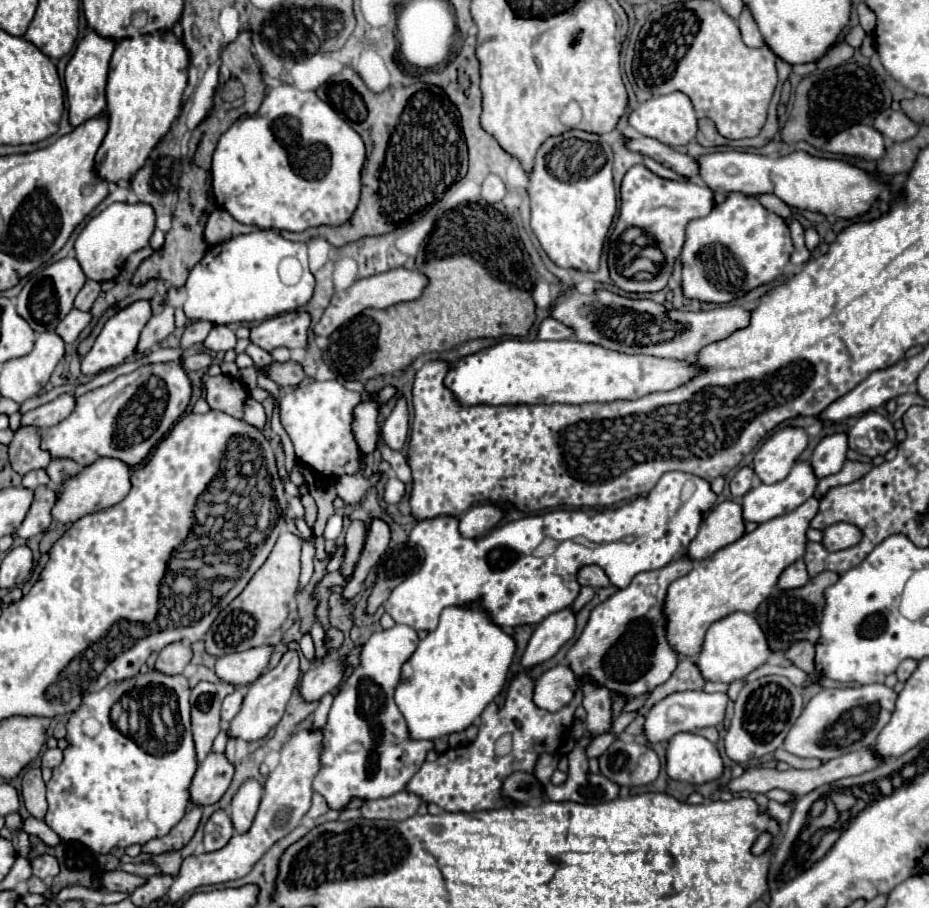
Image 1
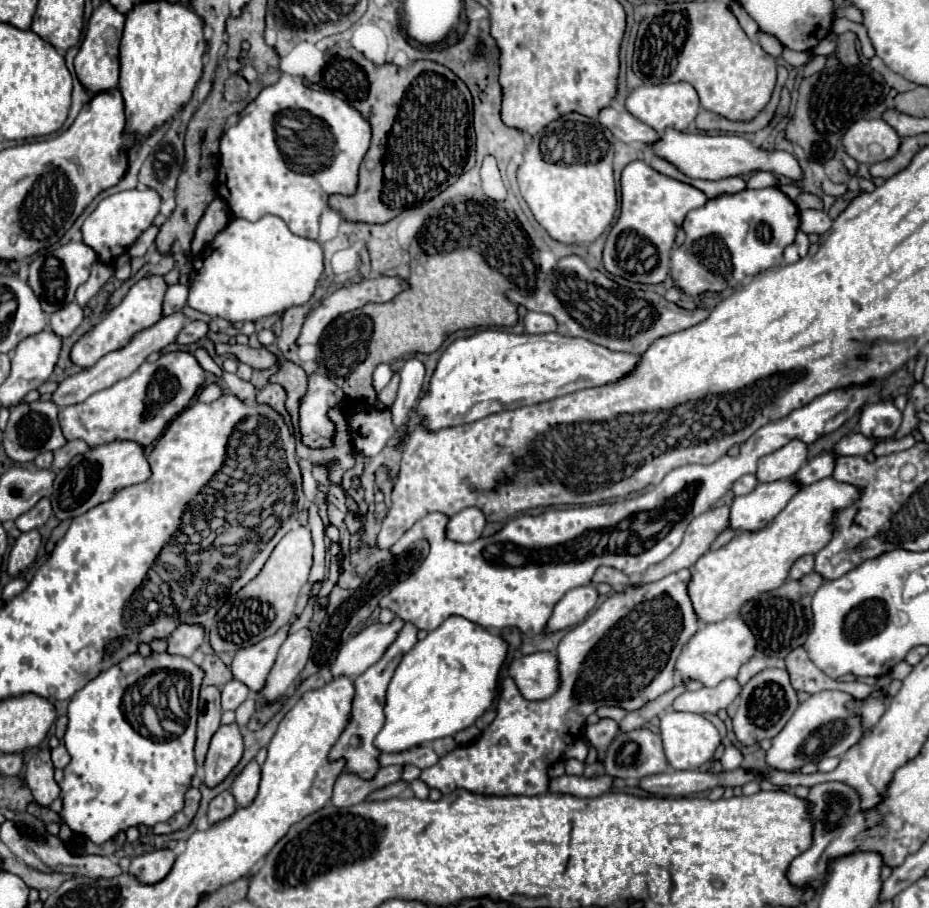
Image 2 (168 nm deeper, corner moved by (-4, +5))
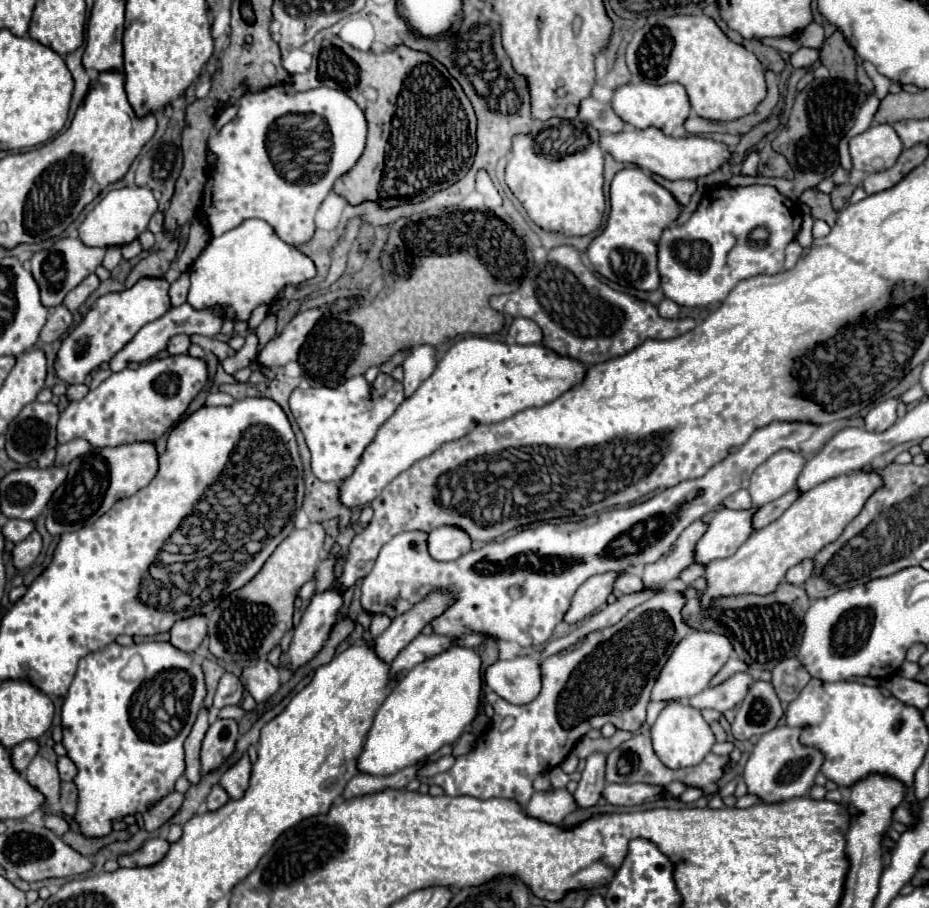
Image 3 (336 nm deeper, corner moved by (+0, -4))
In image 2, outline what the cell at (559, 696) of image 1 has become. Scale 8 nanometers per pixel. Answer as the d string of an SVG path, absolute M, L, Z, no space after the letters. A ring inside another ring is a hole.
M547 651L523 655L509 665L509 675L525 699L549 699L557 691L557 655Z

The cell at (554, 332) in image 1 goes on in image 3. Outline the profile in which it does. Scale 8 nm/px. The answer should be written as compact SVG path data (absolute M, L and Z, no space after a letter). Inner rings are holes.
M515 318L509 328L509 334L515 338L517 344L539 344L543 340L541 328L527 318Z

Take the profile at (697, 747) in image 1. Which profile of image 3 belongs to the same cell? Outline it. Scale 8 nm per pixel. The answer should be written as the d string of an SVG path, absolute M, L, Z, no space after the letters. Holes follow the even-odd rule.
M671 702L667 704L655 724L651 726L651 738L653 738L653 750L657 752L659 760L669 768L687 768L697 766L715 744L715 736L709 728L709 724L703 720L701 712L687 702Z

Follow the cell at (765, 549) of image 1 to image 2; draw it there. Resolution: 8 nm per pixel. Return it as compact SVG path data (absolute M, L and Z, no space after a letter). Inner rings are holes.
M831 477L803 487L789 505L763 529L743 531L725 547L707 551L697 563L687 583L693 611L701 623L717 623L729 615L737 615L741 607L773 587L781 587L791 565L803 557L823 549L833 533L833 513L851 505L859 497L853 485L837 483Z

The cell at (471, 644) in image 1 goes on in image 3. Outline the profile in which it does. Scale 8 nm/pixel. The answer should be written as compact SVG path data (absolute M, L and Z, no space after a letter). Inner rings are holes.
M451 646L449 650L417 664L413 670L409 670L399 684L393 688L393 692L387 696L387 700L377 710L377 716L373 720L371 730L367 732L363 752L357 758L357 770L367 772L371 776L389 776L393 772L399 772L401 768L407 768L409 764L417 764L425 760L427 756L435 754L443 744L455 742L463 728L471 724L479 710L479 696L481 696L481 660L475 650Z

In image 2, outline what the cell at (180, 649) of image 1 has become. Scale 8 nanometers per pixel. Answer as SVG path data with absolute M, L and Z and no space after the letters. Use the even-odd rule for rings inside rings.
M179 625L167 639L169 655L191 657L193 651L203 643L203 629L199 625Z

